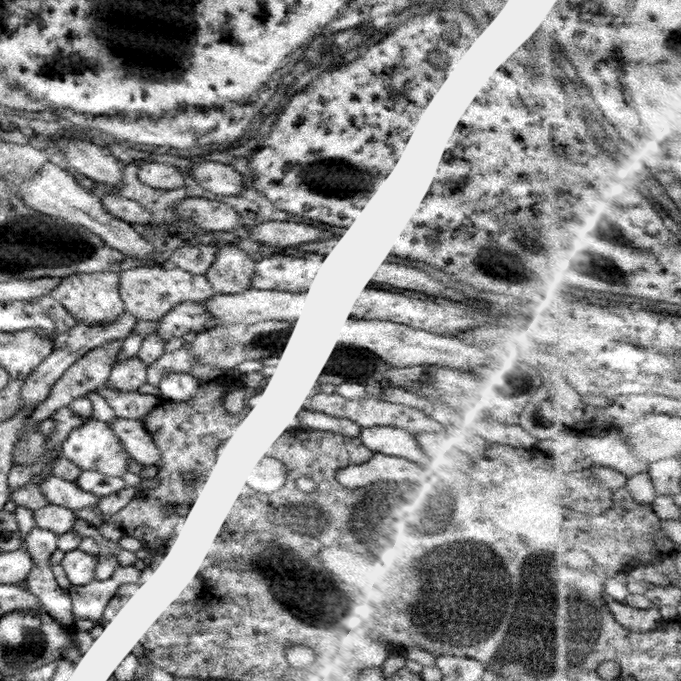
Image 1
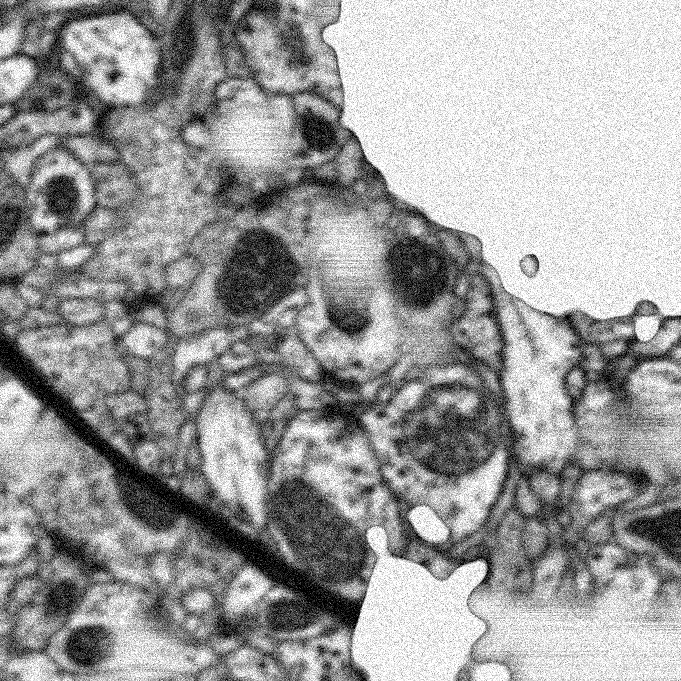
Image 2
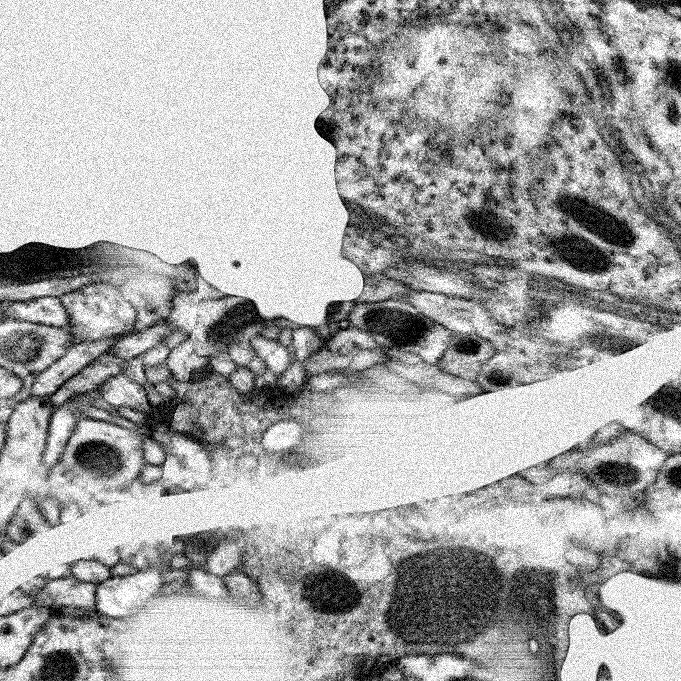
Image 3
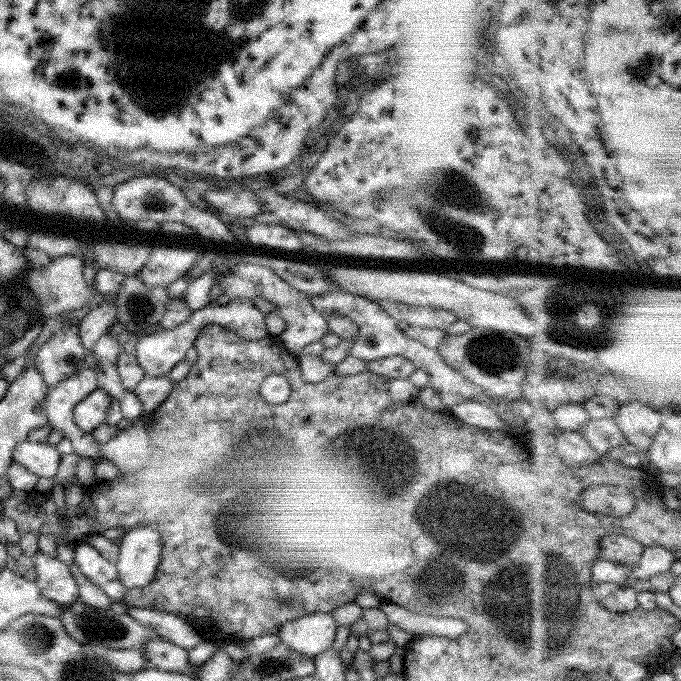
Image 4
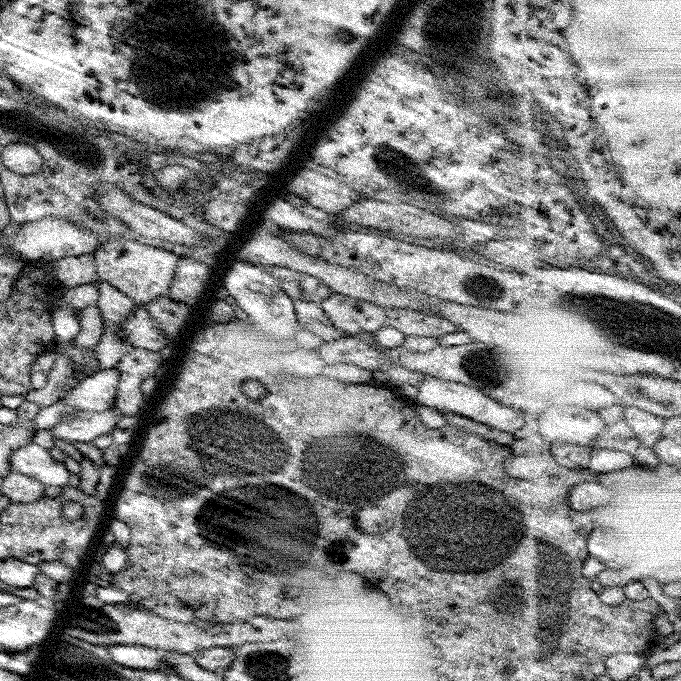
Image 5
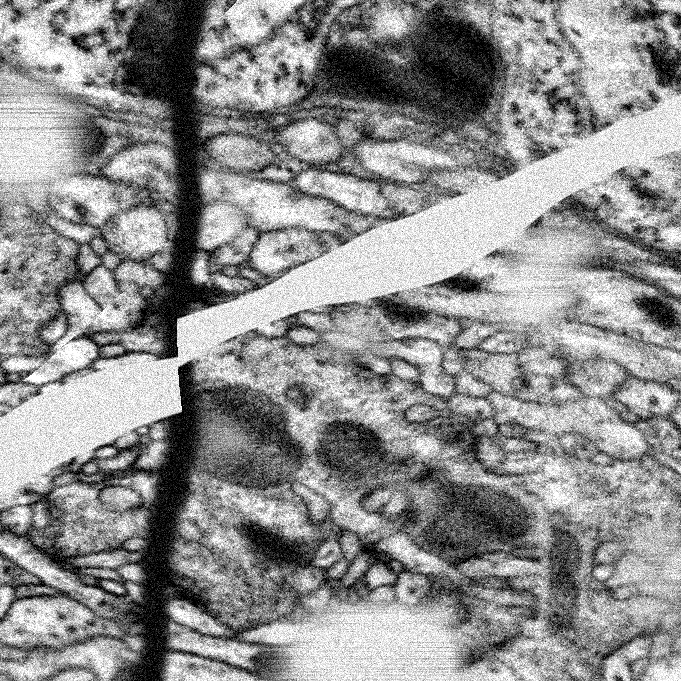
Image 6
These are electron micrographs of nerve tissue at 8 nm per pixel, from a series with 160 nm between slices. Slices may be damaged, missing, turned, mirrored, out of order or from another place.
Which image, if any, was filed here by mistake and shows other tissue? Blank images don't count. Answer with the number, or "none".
2

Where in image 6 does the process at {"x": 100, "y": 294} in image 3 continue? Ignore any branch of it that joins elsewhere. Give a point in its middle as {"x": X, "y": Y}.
{"x": 135, "y": 235}

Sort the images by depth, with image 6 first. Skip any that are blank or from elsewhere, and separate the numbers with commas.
6, 5, 4, 1, 3

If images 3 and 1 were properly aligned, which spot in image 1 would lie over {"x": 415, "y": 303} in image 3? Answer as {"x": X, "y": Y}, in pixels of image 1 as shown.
{"x": 444, "y": 363}

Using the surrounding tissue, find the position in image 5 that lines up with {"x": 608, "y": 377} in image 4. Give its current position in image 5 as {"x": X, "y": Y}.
{"x": 601, "y": 387}

